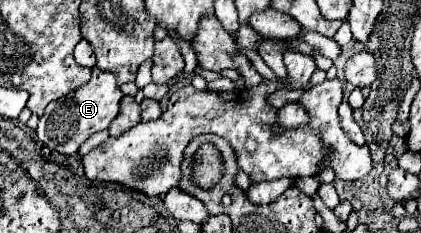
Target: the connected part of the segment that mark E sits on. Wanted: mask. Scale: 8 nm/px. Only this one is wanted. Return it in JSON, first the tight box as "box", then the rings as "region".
{"box":[37,69,123,155],"region":[[[93,69],[91,81],[73,91],[71,95],[57,99],[53,103],[47,105],[45,115],[39,119],[39,127],[37,127],[37,139],[49,147],[51,151],[57,151],[61,155],[75,155],[79,145],[91,137],[95,131],[103,131],[109,127],[109,123],[113,121],[113,117],[119,111],[119,101],[121,101],[123,93],[117,87],[115,75],[109,71],[101,71],[101,69]]]}

